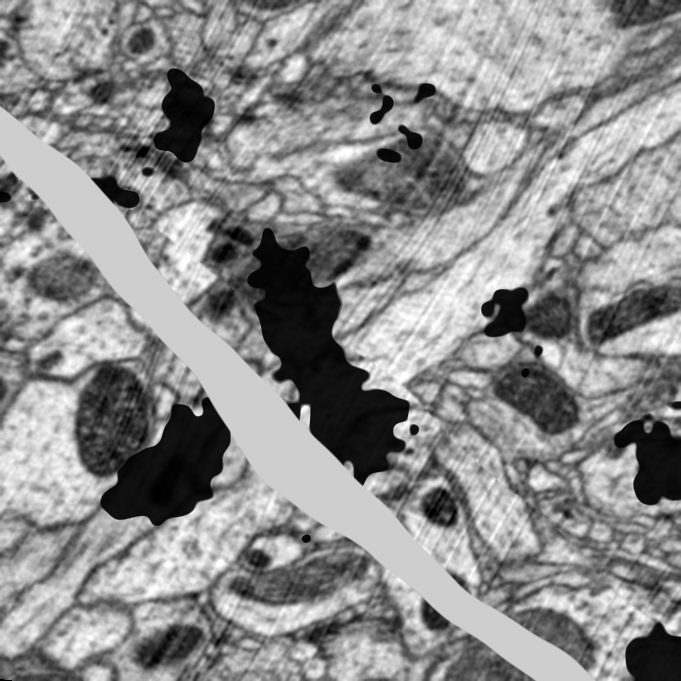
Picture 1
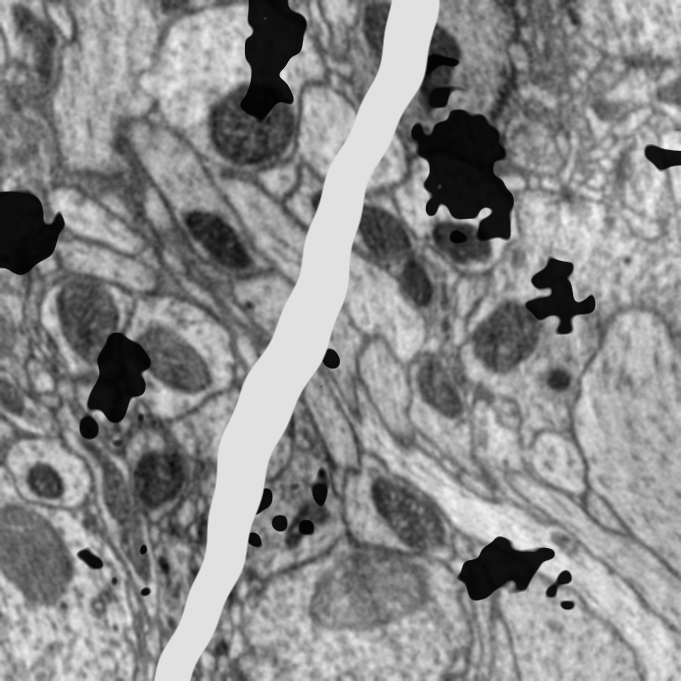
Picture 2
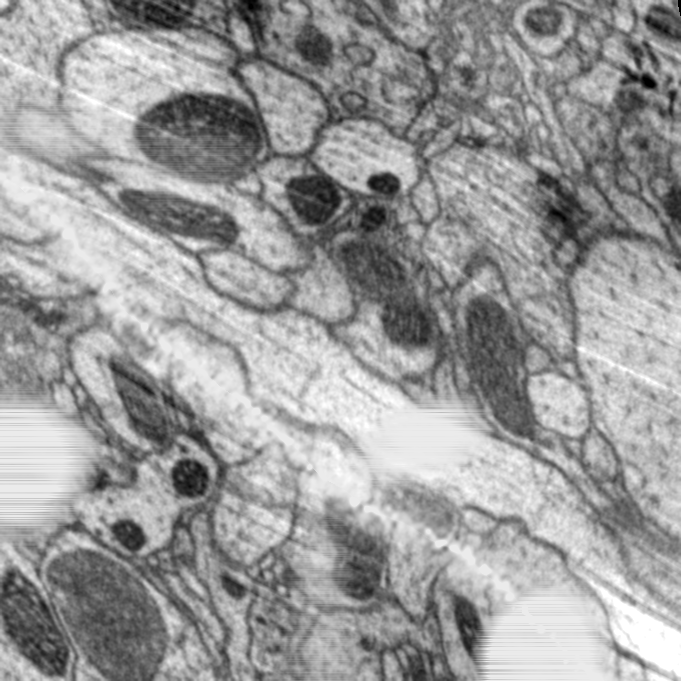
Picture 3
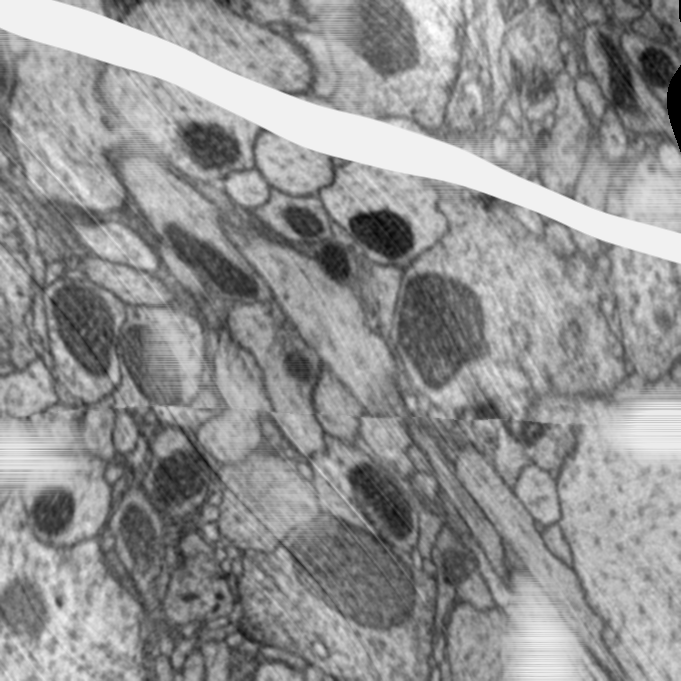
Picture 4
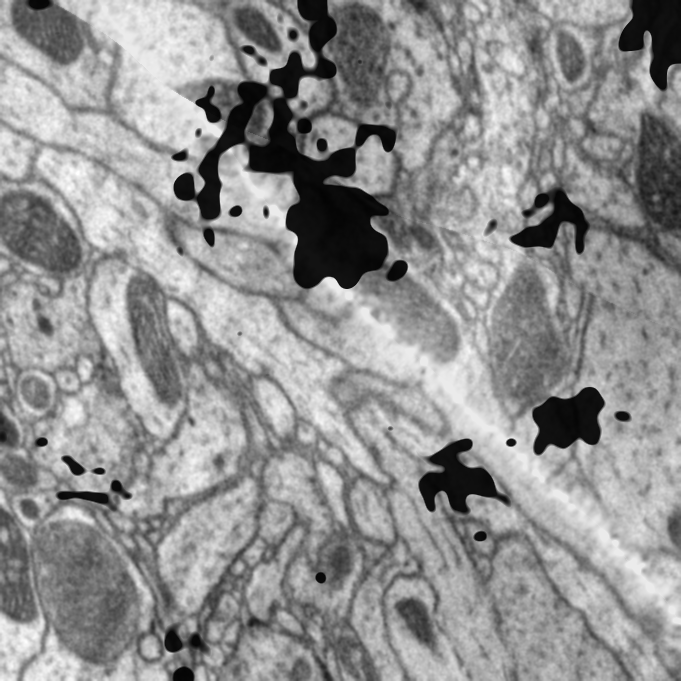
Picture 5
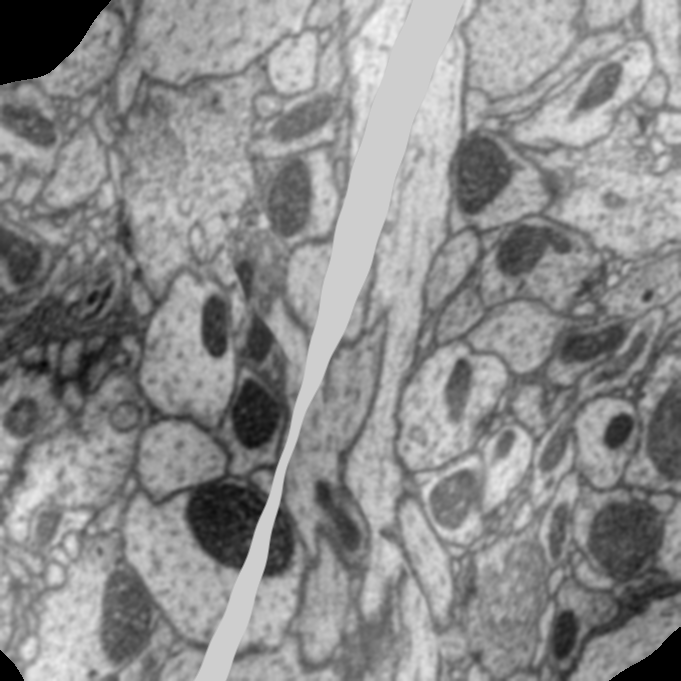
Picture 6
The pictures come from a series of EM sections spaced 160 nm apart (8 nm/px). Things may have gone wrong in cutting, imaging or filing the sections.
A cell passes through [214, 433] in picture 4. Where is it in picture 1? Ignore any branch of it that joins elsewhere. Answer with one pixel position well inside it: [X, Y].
[493, 490]

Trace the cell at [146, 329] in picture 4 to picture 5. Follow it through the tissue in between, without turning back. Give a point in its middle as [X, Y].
[275, 408]

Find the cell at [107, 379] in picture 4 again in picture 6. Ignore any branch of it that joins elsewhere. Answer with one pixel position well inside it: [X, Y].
[448, 496]

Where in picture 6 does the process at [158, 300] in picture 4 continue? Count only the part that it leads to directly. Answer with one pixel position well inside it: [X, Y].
[430, 558]

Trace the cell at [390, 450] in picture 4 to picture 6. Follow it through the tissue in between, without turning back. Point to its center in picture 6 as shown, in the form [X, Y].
[310, 288]

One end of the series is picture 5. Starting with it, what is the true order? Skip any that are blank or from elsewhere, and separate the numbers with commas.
5, 1, 3, 6, 2, 4

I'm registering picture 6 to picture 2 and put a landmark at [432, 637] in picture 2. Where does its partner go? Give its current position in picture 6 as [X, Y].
[579, 132]

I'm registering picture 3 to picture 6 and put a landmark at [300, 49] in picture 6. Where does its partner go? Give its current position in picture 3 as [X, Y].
[572, 416]

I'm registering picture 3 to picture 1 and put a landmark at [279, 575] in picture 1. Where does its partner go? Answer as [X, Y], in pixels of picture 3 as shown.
[137, 352]

